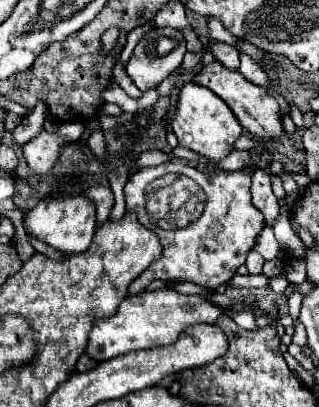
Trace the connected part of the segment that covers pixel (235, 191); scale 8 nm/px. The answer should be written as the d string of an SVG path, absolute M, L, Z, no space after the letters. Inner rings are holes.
M170 160L154 168L140 168L134 176L130 176L128 184L124 186L124 198L126 198L126 210L134 212L140 220L140 224L153 231L162 244L162 256L160 260L152 262L132 284L128 294L142 292L152 280L174 280L174 282L192 282L210 290L216 290L218 286L232 280L238 266L246 262L248 252L252 250L258 232L264 228L264 214L252 204L250 194L250 170L238 170L238 172L218 172L218 174L204 174L196 170L190 164L184 164L180 160ZM174 170L176 174L190 174L202 190L206 190L206 210L194 222L194 226L177 230L162 230L154 226L148 220L144 202L142 202L142 190L144 182L152 182L158 178L158 174L166 174Z

